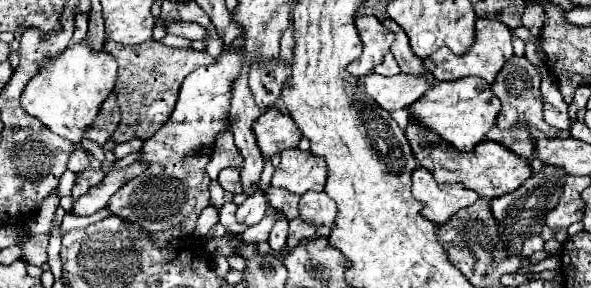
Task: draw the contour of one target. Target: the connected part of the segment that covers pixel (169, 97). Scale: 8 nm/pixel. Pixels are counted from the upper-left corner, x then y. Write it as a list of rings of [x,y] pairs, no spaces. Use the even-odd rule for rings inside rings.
[[[108,40],[104,46],[106,52],[110,52],[118,62],[118,78],[114,94],[118,96],[122,116],[120,116],[120,130],[114,132],[112,140],[116,144],[128,142],[130,138],[148,140],[162,128],[162,124],[170,118],[174,110],[182,78],[188,74],[188,50],[168,48],[154,40],[136,44],[134,48],[112,40]]]

